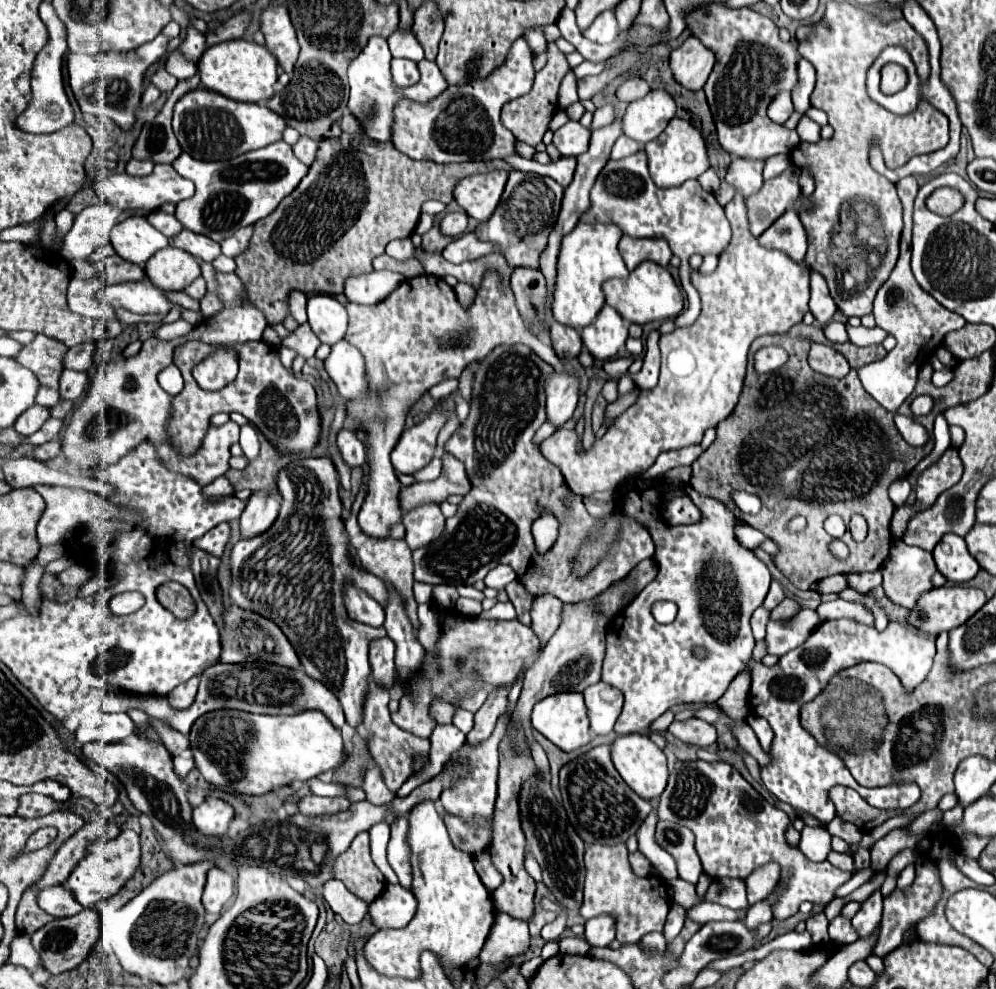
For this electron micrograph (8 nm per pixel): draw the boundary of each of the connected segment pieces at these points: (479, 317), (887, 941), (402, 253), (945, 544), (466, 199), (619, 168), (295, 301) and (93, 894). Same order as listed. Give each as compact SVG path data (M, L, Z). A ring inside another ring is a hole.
M487 273L481 289L477 291L475 303L467 309L461 307L457 301L455 291L439 277L433 275L419 275L413 279L405 279L385 301L375 305L347 305L349 313L349 329L345 333L345 341L355 345L363 357L367 367L367 385L371 385L371 401L347 401L347 425L353 427L353 431L359 435L359 439L367 447L367 467L369 467L369 479L367 479L367 495L359 511L359 525L361 529L371 537L387 537L389 527L401 521L401 507L399 507L399 489L401 483L395 475L395 469L391 465L391 451L397 445L403 429L405 419L411 407L419 401L419 397L429 391L433 385L447 377L459 377L461 371L475 361L481 361L487 353L491 353L497 345L503 343L525 343L543 361L549 363L555 370L559 369L559 357L557 357L551 345L544 344L535 335L527 333L527 327L523 319L519 317L519 311L515 307L515 297L511 289L503 289L501 277L497 273Z
M921 857L917 861L917 877L911 883L911 887L907 887L907 889L895 889L891 895L887 895L883 899L881 933L879 933L879 941L877 941L875 951L872 954L885 957L887 953L891 953L891 949L897 949L903 943L903 933L913 923L919 923L923 917L929 917L933 913L935 905L941 901L941 893L943 893L943 885L939 881L939 871L935 869L935 865L931 865L929 857Z
M405 237L405 239L395 239L395 241L391 241L389 245L387 245L387 255L389 257L393 257L393 259L399 259L399 261L405 261L405 259L409 259L409 257L413 257L413 243L411 243L411 239L409 237Z
M947 533L947 537L943 537L939 545L935 545L931 555L935 557L937 571L947 581L965 583L965 581L971 581L979 571L979 563L967 551L965 539L955 537L953 533Z
M497 169L485 175L471 175L459 185L455 185L455 201L463 207L463 211L477 219L477 221L487 221L487 217L493 215L503 187L507 183L507 171Z
M643 149L627 159L607 161L595 185L591 187L591 207L583 213L583 219L579 221L581 223L613 223L613 225L619 225L623 235L665 239L673 255L681 259L679 279L681 279L683 291L687 293L687 309L679 313L675 323L677 327L689 327L701 313L699 293L691 285L693 271L689 267L689 257L695 253L721 255L731 241L731 227L715 195L703 191L699 181L685 181L679 187L659 189L649 177L645 161L647 157Z
M291 291L288 303L292 317L299 324L307 322L307 312L306 312L307 297L305 297L305 293L301 293L301 291Z
M129 829L121 831L115 839L101 837L87 847L85 857L75 865L73 873L65 881L65 887L71 891L77 903L81 903L83 907L91 907L101 899L109 899L111 895L115 895L125 885L125 881L133 877L133 873L139 867L139 857L141 857L141 847L139 847L139 835L135 831Z

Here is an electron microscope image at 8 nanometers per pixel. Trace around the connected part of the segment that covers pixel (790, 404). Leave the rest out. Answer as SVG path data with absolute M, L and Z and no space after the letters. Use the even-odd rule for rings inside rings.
M797 323L793 325L787 333L783 335L763 335L753 341L751 351L749 351L749 369L747 369L747 379L739 397L737 407L733 413L723 419L717 425L717 439L715 443L691 465L693 475L691 475L691 487L703 495L715 497L723 503L727 503L727 489L745 489L753 495L757 495L763 501L763 509L759 515L741 515L739 521L755 527L757 531L765 533L775 545L777 553L773 555L773 563L777 569L797 587L797 589L809 589L811 583L817 583L829 575L835 573L863 573L863 571L877 571L885 557L889 555L889 547L893 541L893 535L889 531L889 521L895 511L895 505L891 503L887 489L889 485L899 479L907 477L913 467L925 459L931 449L933 449L933 439L929 439L927 445L923 447L911 447L899 433L895 433L895 423L893 417L895 413L883 409L861 385L855 369L867 365L867 361L877 361L887 355L881 345L867 345L867 347L857 347L853 343L837 343L833 345L831 341L825 339L823 329L817 325L805 325ZM809 339L815 343L827 343L835 351L843 353L843 357L851 365L851 373L843 379L831 379L827 375L821 375L813 371L807 363L807 353L809 353ZM761 347L783 347L789 355L787 363L775 369L773 373L765 375L755 375L753 371L753 355ZM837 513L849 523L849 517L853 513L861 513L867 519L869 533L865 541L857 543L849 539L849 557L839 561L835 559L827 545L831 543L831 537L823 531L823 521L831 515ZM797 515L807 517L807 527L805 531L791 533L787 529L789 521Z

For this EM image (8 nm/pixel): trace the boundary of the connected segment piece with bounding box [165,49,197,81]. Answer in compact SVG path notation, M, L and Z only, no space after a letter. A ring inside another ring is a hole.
M175 49L175 51L171 51L171 53L167 55L167 63L165 63L165 65L167 65L165 69L167 69L171 75L175 75L179 81L181 81L181 79L189 79L189 77L193 77L193 75L197 73L195 63L185 61L185 59L181 57L179 49Z

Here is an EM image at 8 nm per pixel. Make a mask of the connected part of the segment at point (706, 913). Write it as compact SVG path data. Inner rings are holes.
M701 903L697 907L693 907L691 911L687 911L687 917L693 919L693 921L699 921L699 923L707 923L707 921L723 921L723 919L729 919L729 921L739 921L739 919L745 919L747 915L747 909L741 909L741 911L733 911L733 909L727 909L723 905L715 905L715 903Z

